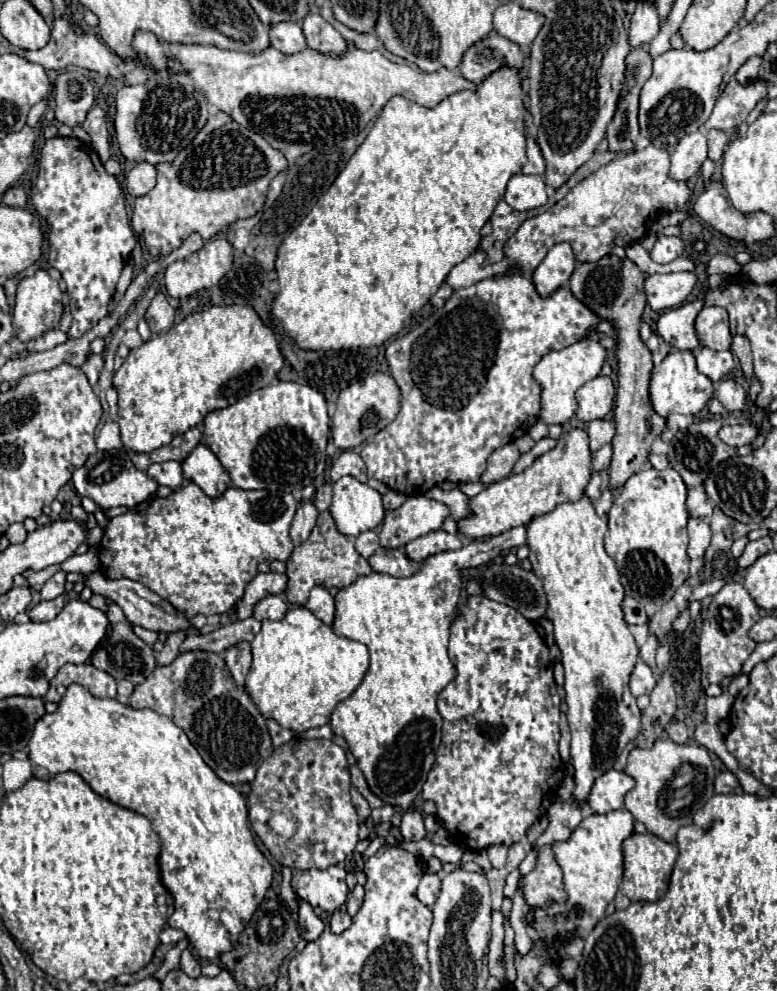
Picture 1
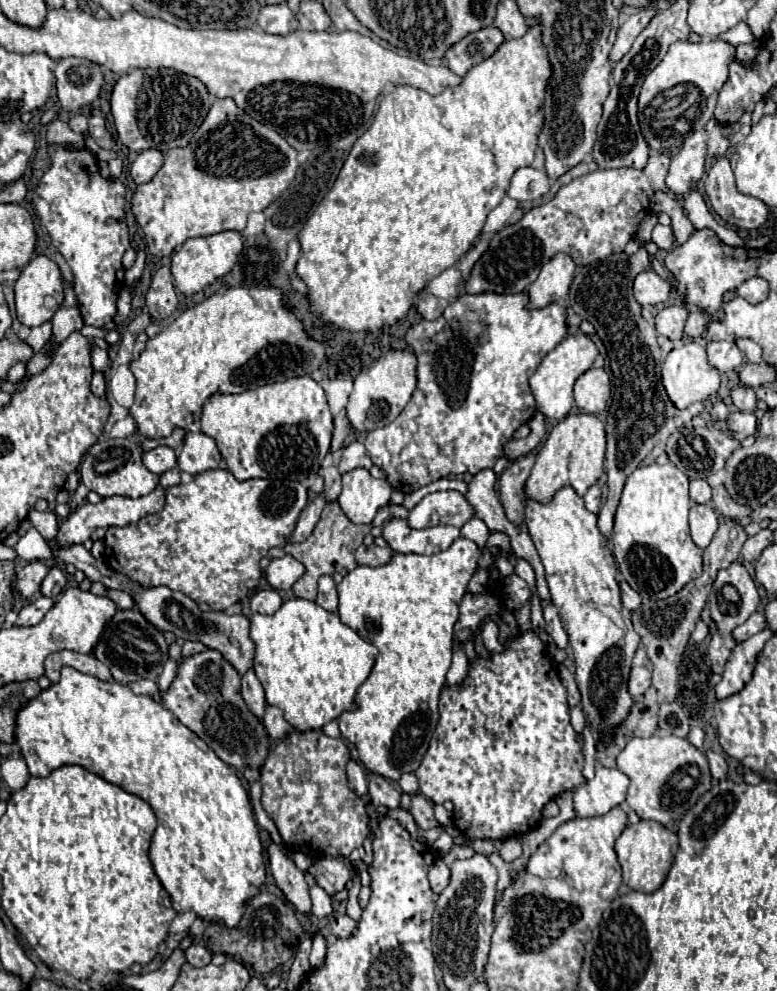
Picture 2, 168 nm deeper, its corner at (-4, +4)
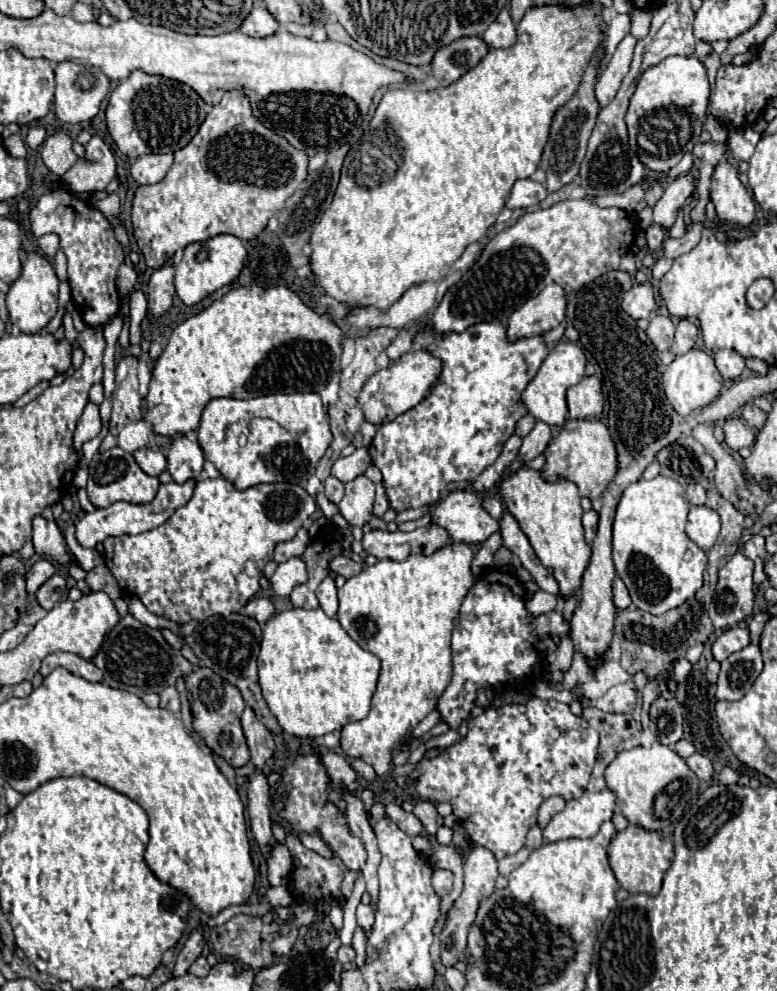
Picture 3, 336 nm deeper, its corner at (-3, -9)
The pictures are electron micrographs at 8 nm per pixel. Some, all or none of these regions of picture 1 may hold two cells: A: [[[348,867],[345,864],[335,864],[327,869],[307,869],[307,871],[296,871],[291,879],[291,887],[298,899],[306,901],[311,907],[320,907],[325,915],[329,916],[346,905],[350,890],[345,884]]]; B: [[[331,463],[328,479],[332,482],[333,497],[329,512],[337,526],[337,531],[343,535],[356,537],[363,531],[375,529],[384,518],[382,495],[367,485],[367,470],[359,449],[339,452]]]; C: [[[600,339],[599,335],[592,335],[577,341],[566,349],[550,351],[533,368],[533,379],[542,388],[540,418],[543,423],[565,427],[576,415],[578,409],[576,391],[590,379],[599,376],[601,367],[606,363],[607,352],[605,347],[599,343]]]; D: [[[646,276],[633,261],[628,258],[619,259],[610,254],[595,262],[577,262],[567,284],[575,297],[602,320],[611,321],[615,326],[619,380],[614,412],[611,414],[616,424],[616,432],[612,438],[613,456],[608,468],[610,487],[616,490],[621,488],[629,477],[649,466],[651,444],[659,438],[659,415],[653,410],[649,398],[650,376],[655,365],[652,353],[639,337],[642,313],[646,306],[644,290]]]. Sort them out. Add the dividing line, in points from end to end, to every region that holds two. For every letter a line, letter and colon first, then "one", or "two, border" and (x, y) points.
A: one
B: two, border (332, 482), (343, 475), (349, 474), (366, 484)
C: one
D: one

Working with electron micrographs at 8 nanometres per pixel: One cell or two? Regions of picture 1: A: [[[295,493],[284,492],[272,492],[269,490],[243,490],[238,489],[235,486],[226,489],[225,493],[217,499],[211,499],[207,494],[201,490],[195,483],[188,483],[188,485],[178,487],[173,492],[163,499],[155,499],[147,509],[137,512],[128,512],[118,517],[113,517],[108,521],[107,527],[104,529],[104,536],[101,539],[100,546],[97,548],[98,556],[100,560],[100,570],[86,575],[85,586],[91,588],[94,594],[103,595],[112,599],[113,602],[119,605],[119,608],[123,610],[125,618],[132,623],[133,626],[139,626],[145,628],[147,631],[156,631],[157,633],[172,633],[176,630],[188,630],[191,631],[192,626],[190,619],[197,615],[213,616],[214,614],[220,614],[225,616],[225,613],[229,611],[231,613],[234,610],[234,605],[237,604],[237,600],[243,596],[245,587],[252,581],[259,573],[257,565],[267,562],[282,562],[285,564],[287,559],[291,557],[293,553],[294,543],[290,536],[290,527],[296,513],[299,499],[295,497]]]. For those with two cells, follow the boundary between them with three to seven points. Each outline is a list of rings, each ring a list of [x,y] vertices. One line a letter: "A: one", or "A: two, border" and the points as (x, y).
A: two, border (99, 571), (108, 578), (130, 578), (137, 580), (156, 592), (189, 620)

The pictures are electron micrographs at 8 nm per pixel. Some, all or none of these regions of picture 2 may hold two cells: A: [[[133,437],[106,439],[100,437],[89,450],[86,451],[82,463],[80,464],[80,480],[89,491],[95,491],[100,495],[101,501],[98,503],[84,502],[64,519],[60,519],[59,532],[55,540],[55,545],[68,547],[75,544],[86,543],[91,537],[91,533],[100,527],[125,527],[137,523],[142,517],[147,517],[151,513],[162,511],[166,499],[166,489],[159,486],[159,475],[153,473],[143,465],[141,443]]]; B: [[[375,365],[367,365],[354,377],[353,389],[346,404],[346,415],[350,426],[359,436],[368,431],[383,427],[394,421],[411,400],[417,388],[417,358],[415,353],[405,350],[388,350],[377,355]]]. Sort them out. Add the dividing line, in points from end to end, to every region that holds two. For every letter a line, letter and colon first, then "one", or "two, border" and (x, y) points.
A: two, border (158, 486), (147, 494), (134, 498), (120, 494), (112, 494), (102, 498)
B: one

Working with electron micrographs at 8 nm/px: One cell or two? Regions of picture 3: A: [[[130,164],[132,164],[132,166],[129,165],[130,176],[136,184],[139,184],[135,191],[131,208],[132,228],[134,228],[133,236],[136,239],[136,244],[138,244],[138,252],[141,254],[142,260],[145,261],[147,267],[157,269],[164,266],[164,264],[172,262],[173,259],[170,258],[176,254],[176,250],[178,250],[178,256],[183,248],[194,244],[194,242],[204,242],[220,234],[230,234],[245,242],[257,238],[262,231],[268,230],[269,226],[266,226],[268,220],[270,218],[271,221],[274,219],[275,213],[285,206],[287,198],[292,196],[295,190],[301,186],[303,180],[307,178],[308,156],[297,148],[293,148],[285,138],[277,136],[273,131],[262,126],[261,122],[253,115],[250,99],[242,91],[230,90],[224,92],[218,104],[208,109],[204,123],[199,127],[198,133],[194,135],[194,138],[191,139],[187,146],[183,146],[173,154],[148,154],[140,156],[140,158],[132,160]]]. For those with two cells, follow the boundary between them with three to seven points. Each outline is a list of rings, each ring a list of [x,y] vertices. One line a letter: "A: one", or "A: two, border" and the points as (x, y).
A: two, border (173, 154), (171, 165), (159, 181), (139, 186)

